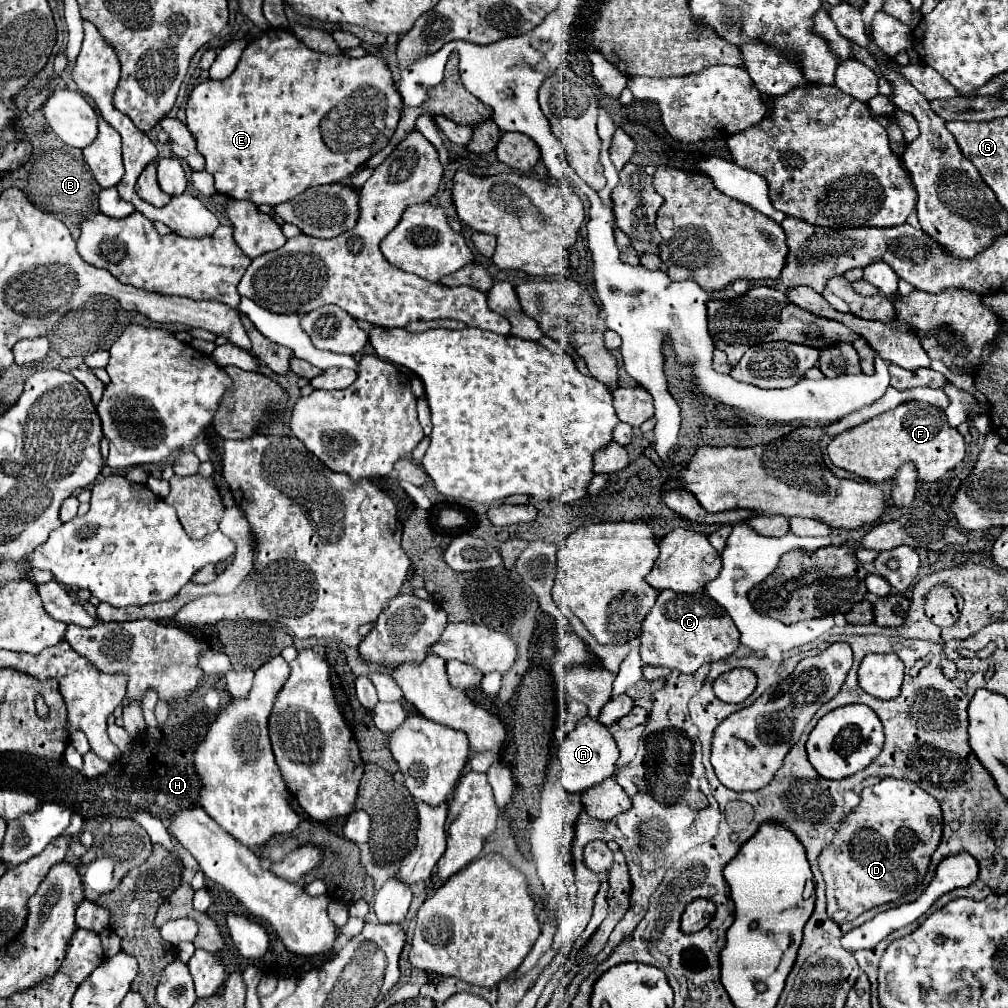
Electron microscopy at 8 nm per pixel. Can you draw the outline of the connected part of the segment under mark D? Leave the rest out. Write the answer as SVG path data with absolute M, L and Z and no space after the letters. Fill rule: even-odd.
M885 777L877 785L861 791L861 803L845 817L837 835L823 851L819 869L827 885L827 915L835 923L849 923L861 913L891 903L911 891L915 891L927 873L931 855L943 837L943 813L935 797L923 791L917 783L907 779Z

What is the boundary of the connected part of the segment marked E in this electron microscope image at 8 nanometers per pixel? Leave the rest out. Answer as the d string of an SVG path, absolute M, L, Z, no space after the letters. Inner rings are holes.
M269 29L267 33L261 35L261 39L251 41L247 45L247 49L241 55L241 61L237 63L237 69L227 79L223 79L223 81L207 79L207 81L199 83L191 91L185 111L187 111L187 127L189 127L189 131L197 139L199 153L205 157L205 171L215 177L215 189L219 193L223 193L223 195L233 197L233 199L247 199L247 201L253 201L257 205L261 205L261 203L279 205L279 203L285 203L285 201L293 199L295 195L303 193L309 187L323 185L323 183L337 183L337 181L343 181L345 177L353 175L359 165L367 163L367 159L371 155L379 153L389 143L389 139L393 137L393 133L397 129L397 123L399 123L399 117L401 117L401 109L403 109L401 95L397 93L395 83L393 83L393 77L391 77L391 71L389 71L387 63L381 57L377 57L377 55L365 55L365 57L353 59L353 57L339 57L339 55L323 55L323 53L317 53L317 51L309 49L291 31L285 31L285 29ZM321 125L327 125L329 129L331 129L331 125L337 125L335 135L333 135L333 131L331 133L323 133L321 131Z

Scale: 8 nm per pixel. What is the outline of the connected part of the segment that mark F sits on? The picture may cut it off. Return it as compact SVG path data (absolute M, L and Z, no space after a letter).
M907 401L837 437L827 447L831 463L871 483L891 481L899 467L913 463L921 483L937 481L965 457L963 435L947 423L943 409L923 401Z

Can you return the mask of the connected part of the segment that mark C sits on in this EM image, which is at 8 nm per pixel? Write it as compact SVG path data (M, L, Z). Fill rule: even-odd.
M661 591L641 627L641 659L651 667L669 667L681 673L695 673L703 663L727 659L739 645L739 631L729 613L705 591L675 593Z

